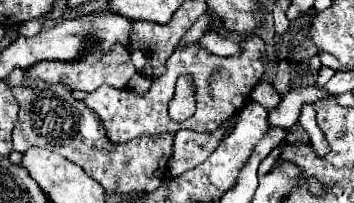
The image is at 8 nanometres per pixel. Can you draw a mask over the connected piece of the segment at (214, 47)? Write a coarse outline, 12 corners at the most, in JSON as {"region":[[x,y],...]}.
{"region":[[217,32],[201,36],[203,48],[219,56],[229,56],[239,48],[233,40]]}

